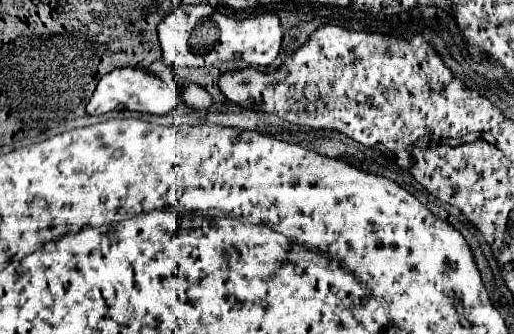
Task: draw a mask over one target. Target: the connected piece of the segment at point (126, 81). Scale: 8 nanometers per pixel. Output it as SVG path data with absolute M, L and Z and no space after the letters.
M118 68L104 78L100 78L86 112L88 114L104 114L110 110L132 110L142 114L156 114L166 116L178 106L178 94L174 94L168 84L164 84L160 78L140 70L140 68Z

